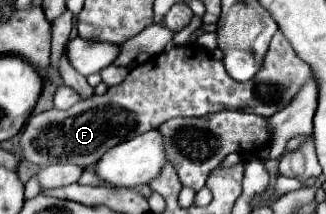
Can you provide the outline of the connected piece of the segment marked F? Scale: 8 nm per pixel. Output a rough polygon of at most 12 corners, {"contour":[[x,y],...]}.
{"contour":[[281,31],[247,83],[195,43],[33,115],[35,165],[85,169],[173,117],[271,117],[309,65]]}

